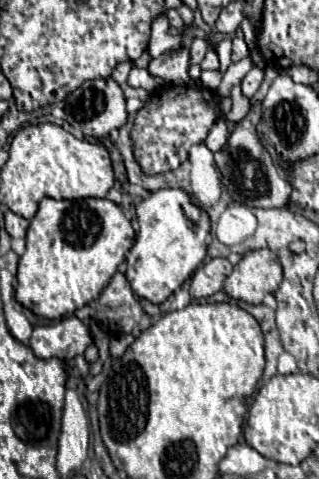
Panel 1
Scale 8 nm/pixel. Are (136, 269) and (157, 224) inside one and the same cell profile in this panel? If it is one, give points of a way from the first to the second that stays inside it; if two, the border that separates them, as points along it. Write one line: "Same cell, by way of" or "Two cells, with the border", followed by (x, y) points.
Same cell, by way of (152, 248)

